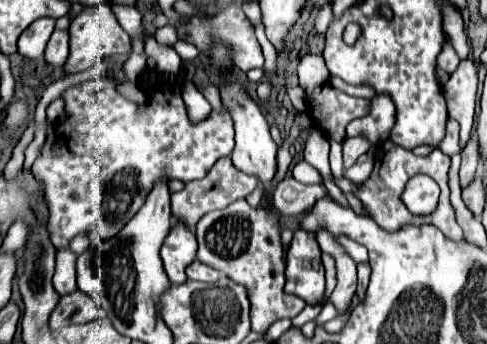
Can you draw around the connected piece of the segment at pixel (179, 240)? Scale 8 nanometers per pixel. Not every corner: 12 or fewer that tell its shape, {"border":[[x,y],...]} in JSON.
{"border":[[173,226],[161,260],[173,284],[187,282],[197,254],[195,234]]}

